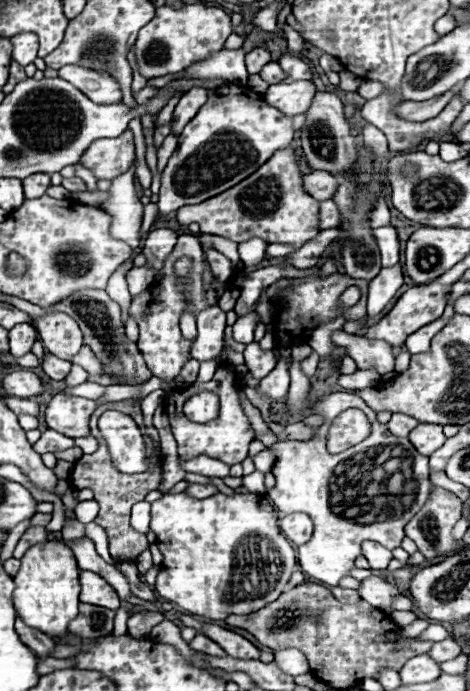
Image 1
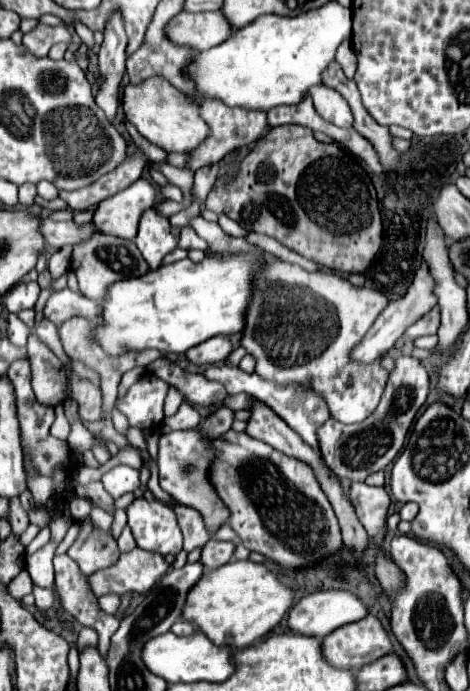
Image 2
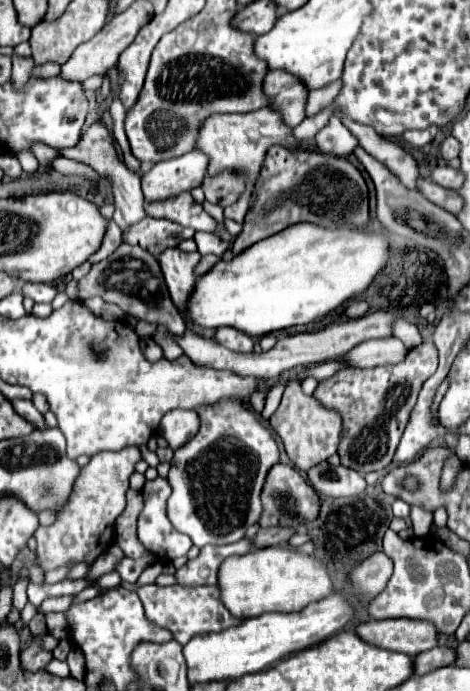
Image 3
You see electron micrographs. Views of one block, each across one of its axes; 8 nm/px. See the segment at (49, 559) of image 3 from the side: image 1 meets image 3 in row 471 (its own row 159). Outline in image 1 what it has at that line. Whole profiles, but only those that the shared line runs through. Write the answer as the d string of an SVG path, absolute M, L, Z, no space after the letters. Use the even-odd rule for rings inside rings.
M126 130L126 134L118 138L102 138L94 142L80 158L82 166L90 168L96 178L112 180L130 170L134 162L134 134Z

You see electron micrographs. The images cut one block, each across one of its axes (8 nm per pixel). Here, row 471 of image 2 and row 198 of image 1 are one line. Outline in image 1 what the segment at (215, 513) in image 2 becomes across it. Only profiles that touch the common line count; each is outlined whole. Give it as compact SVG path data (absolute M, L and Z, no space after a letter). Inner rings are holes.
M242 86L210 90L206 104L190 120L190 140L194 140L194 146L178 146L162 172L156 222L166 220L182 206L200 204L246 180L266 164L276 150L286 148L292 136L292 118L268 106L260 94Z

